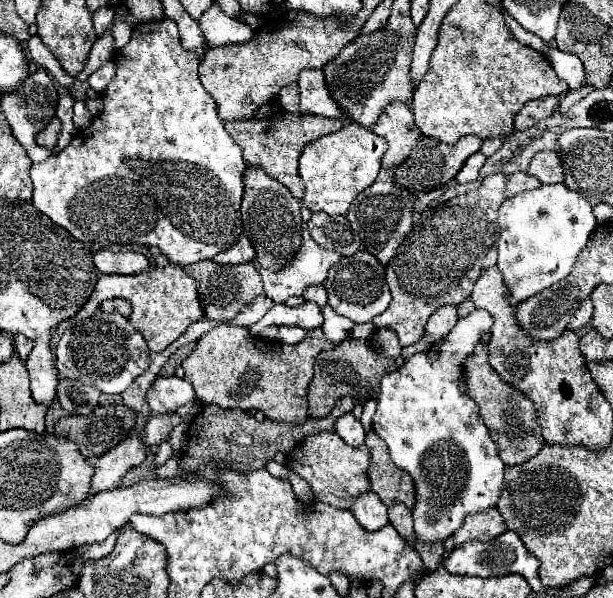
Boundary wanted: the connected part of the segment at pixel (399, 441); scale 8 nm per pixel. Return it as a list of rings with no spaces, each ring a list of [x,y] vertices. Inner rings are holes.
[[[475,309],[471,315],[461,317],[453,331],[445,335],[445,341],[435,345],[435,355],[417,353],[407,359],[397,371],[387,373],[381,379],[381,393],[377,397],[377,411],[373,415],[373,431],[387,443],[393,463],[405,469],[415,483],[415,507],[413,521],[417,539],[423,543],[439,543],[455,535],[461,529],[467,515],[487,511],[497,505],[503,489],[503,461],[497,455],[497,447],[479,417],[477,403],[467,395],[463,385],[463,361],[475,349],[475,343],[489,333],[493,317],[485,309]]]

